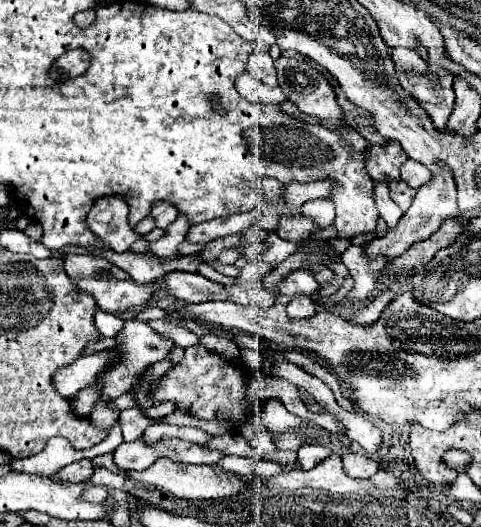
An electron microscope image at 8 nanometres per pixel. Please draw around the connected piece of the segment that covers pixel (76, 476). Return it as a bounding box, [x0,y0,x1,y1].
[55,460,93,482]

